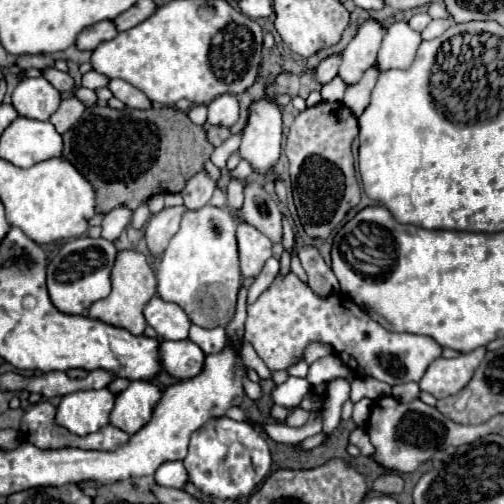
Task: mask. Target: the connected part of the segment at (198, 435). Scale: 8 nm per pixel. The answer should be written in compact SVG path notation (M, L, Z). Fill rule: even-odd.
M221 416L207 420L193 432L183 466L189 474L189 482L203 494L219 500L237 500L241 496L251 496L251 492L267 478L271 470L271 454L267 442L247 422L235 422Z

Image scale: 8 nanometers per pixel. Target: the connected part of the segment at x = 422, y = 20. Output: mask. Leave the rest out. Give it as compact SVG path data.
M417 12L417 14L409 20L409 26L411 26L415 32L423 32L429 22L431 22L431 16L429 16L427 12Z

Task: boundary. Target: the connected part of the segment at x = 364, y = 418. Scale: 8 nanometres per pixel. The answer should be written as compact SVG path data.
M361 398L359 402L355 402L355 408L353 408L353 422L355 422L359 428L367 428L372 405L373 401L369 400L369 398Z

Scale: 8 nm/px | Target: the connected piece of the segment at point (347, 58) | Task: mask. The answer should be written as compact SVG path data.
M367 20L357 36L349 42L349 46L343 52L343 60L339 66L339 78L351 86L361 80L363 72L371 68L377 60L377 50L381 46L381 40L385 36L385 28L377 20Z

